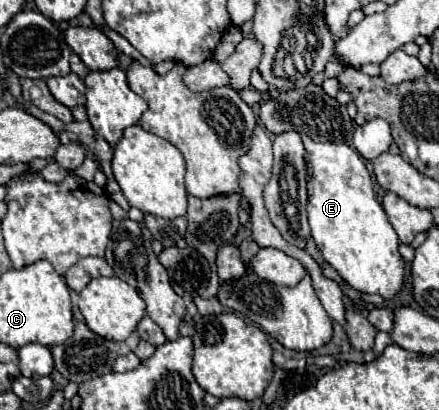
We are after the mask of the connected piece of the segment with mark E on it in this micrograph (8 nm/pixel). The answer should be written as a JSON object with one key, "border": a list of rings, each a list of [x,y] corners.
{"border":[[[300,134],[308,152],[308,224],[326,262],[354,288],[386,300],[402,290],[404,260],[382,204],[376,200],[370,172],[362,156],[348,144],[314,142]]]}

